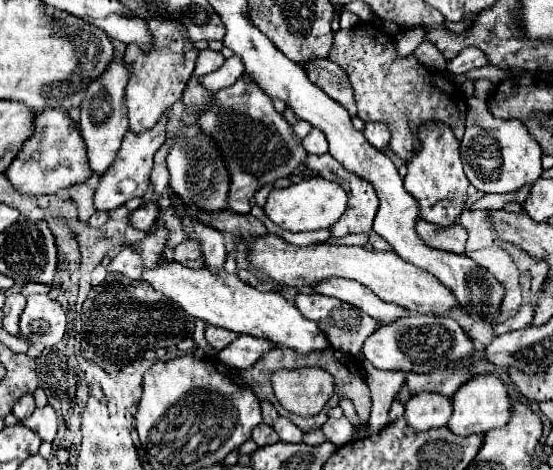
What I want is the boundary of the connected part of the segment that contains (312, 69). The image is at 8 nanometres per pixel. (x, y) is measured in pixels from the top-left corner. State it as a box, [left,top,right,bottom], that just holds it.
[303,57,357,117]

